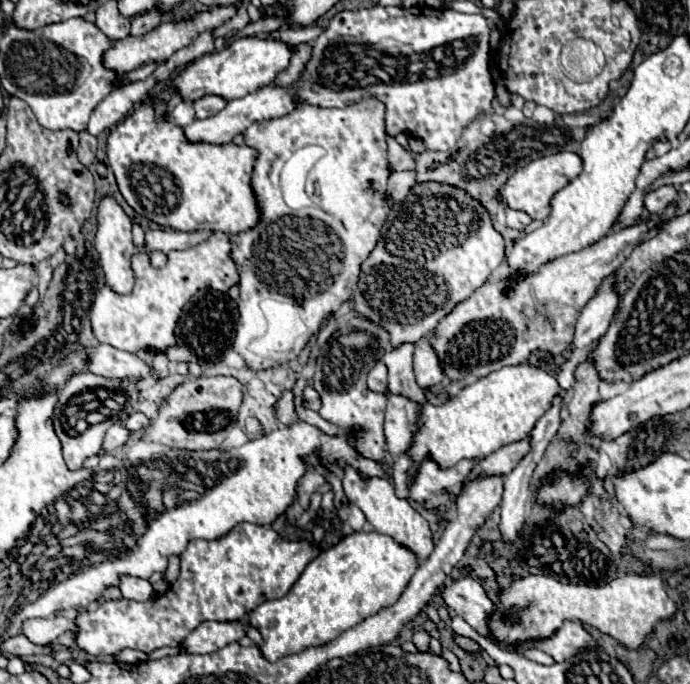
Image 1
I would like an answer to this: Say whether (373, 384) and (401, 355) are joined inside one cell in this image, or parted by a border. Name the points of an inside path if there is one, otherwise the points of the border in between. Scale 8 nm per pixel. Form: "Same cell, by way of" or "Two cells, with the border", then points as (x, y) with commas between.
Two cells, with the border (380, 360), (383, 362), (383, 364), (386, 365), (387, 368), (387, 389), (389, 389), (389, 393)

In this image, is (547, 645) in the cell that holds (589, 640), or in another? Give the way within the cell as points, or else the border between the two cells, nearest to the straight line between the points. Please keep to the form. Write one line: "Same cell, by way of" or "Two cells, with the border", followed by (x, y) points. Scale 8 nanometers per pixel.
Same cell, by way of (568, 638)

